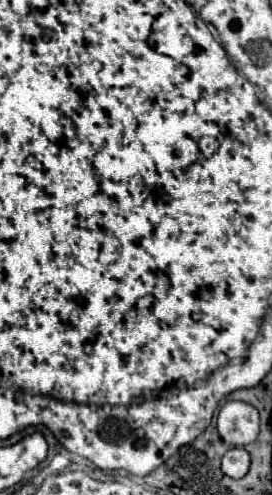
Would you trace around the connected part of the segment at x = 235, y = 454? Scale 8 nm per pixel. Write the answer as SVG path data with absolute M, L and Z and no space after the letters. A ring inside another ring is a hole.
M231 447L231 449L223 455L221 471L223 471L227 477L239 479L239 477L245 477L245 473L249 471L249 465L251 465L249 453L247 453L243 447Z

